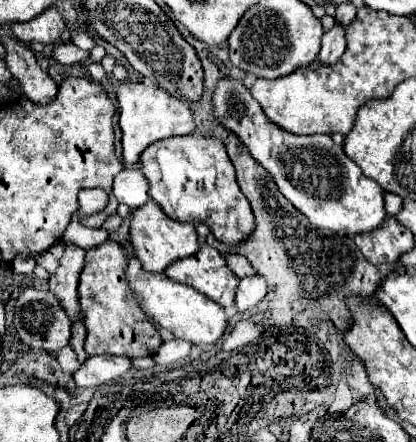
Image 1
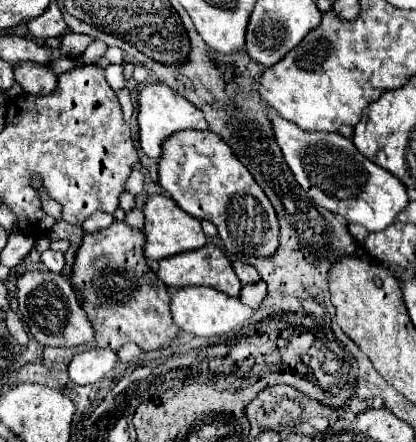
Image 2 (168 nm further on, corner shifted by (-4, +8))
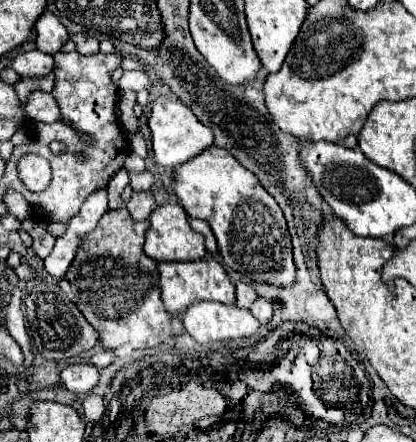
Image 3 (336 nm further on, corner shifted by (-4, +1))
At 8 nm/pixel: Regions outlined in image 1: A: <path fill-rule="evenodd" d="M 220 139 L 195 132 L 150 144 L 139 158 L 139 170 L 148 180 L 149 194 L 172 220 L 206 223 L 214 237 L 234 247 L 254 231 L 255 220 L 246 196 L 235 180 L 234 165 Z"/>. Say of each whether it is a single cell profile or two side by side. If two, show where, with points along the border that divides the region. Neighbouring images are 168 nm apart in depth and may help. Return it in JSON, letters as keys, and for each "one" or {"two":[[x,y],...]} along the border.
{"A":"one"}

